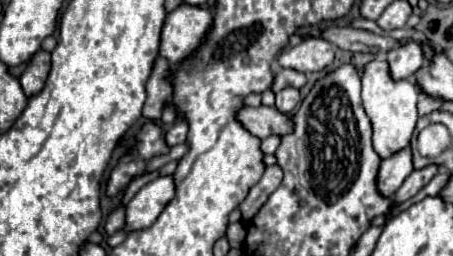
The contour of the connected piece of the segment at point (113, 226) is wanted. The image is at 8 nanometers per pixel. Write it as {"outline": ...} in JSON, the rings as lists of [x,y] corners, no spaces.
{"outline":[[[121,205],[108,217],[105,226],[106,235],[112,236],[116,231],[122,228],[124,221],[125,221],[125,205]]]}

